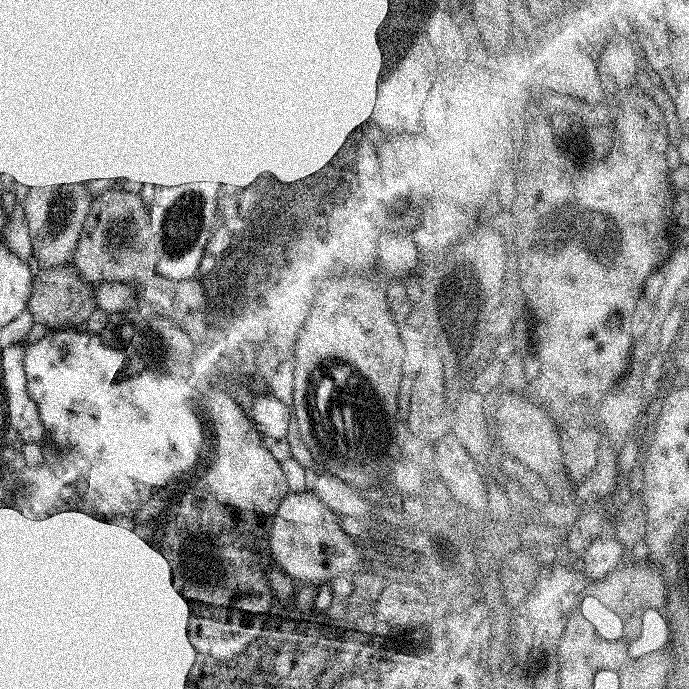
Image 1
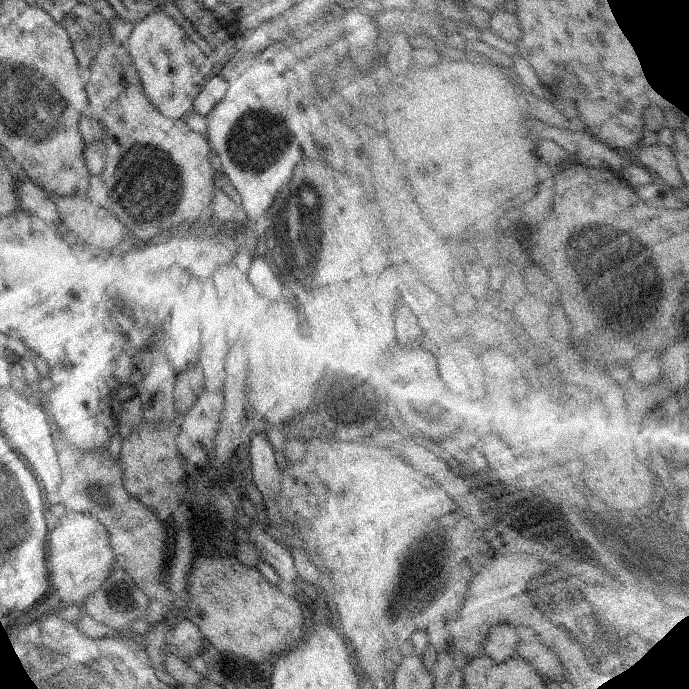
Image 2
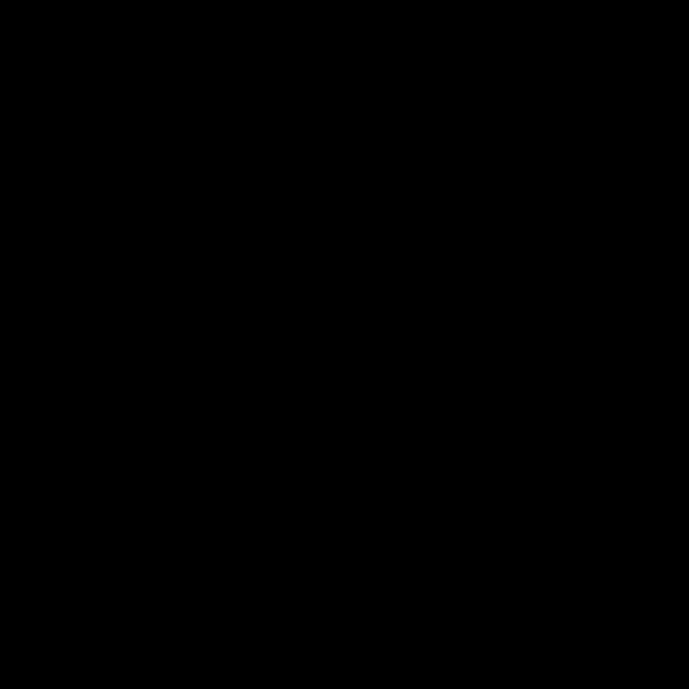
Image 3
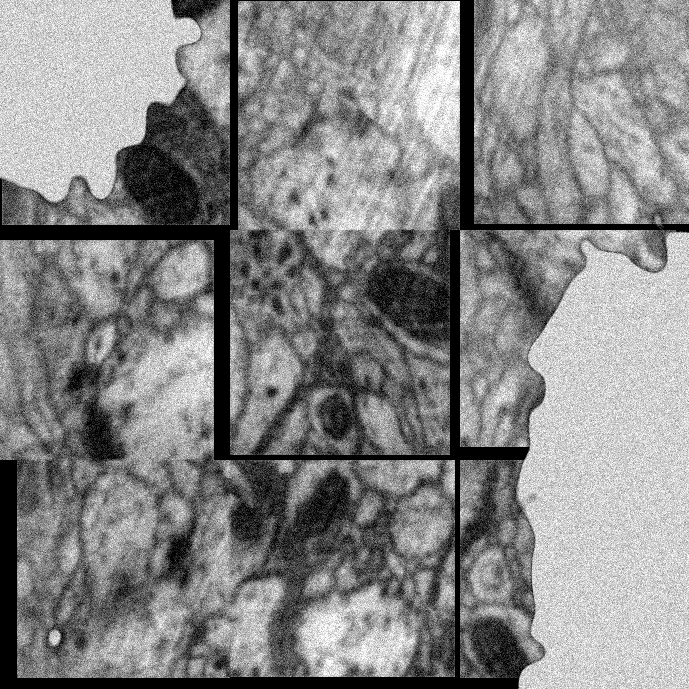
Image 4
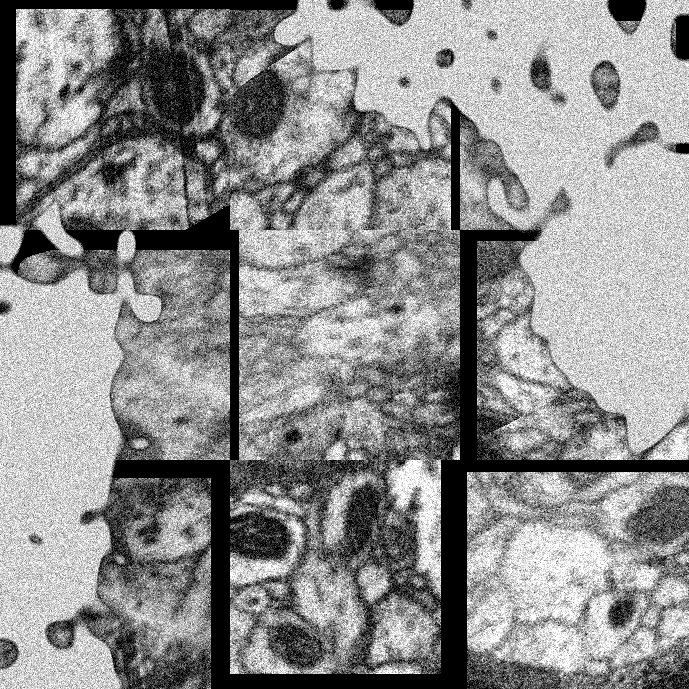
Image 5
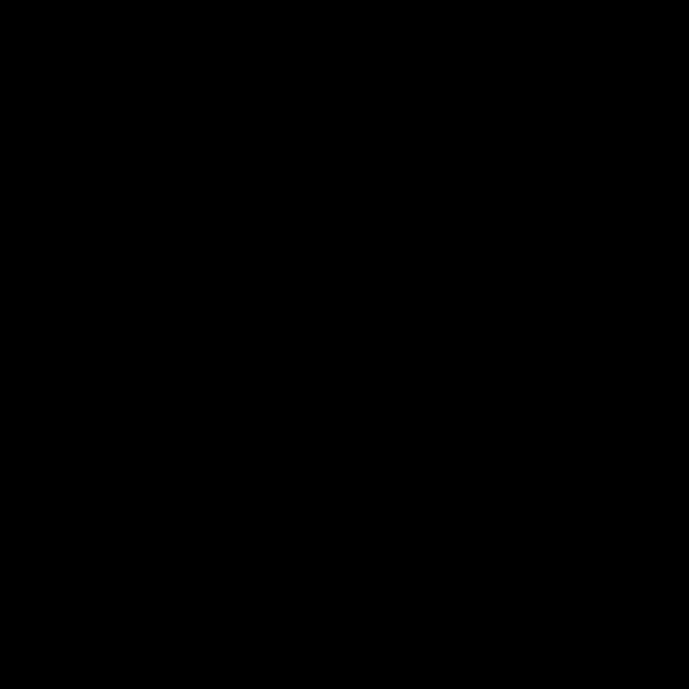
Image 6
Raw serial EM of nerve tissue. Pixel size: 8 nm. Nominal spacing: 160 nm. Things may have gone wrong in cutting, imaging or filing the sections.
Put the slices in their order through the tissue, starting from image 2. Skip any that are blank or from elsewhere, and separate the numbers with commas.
2, 1, 5, 4

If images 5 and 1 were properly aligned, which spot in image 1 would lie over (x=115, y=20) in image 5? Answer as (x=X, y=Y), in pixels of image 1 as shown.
(x=101, y=511)

